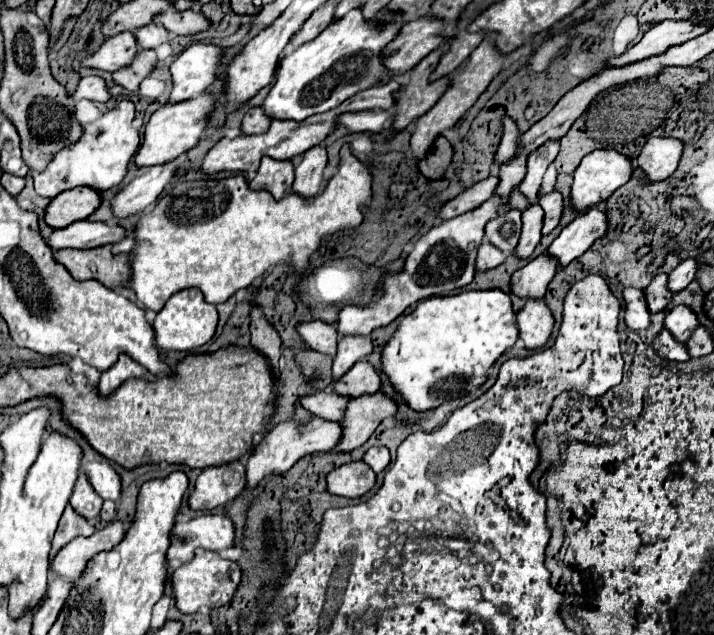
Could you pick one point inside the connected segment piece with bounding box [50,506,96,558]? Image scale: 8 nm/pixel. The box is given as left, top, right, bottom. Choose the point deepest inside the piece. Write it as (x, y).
(71, 525)

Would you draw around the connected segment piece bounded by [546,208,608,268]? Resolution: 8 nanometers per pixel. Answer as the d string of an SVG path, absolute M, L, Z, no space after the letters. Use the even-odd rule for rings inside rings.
M590 208L586 214L574 218L560 236L548 246L546 254L558 260L558 268L566 268L568 262L582 256L596 238L602 238L608 230L606 214L598 208Z

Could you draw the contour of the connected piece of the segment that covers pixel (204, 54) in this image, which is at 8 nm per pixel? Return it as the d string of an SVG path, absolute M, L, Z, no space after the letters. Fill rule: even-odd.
M196 42L188 50L184 50L170 66L172 90L166 102L176 104L202 94L216 80L222 52L222 48L202 42Z

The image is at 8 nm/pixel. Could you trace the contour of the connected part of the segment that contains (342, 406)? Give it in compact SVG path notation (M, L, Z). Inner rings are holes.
M322 390L322 392L310 392L304 398L298 398L298 404L318 418L340 422L344 416L348 400L350 398L338 396L332 390Z

